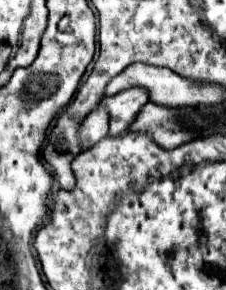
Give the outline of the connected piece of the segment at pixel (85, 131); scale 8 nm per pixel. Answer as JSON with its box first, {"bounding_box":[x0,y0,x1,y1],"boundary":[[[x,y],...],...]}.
{"bounding_box":[80,108,110,150],"boundary":[[[96,108],[92,114],[88,114],[88,118],[80,128],[82,150],[92,148],[96,142],[100,142],[108,134],[108,120],[110,118],[106,116],[106,108]]]}

